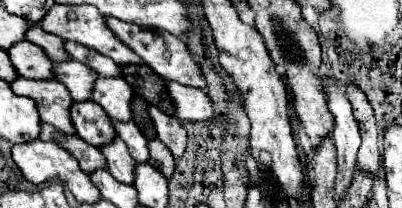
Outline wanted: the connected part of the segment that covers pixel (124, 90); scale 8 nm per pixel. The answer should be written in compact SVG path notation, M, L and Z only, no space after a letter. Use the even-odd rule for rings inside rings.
M99 77L93 89L93 101L99 103L113 121L131 121L133 89L121 77Z

